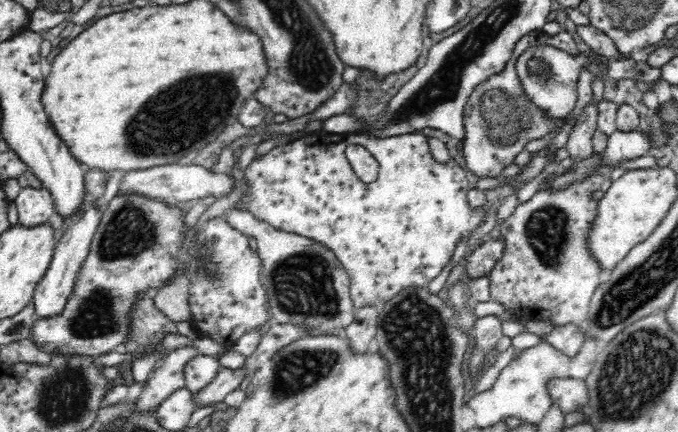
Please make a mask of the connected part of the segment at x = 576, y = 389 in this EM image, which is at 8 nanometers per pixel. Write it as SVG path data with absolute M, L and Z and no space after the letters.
M552 377L545 382L545 387L551 400L560 405L563 414L566 414L577 404L583 410L588 407L586 385L582 379Z

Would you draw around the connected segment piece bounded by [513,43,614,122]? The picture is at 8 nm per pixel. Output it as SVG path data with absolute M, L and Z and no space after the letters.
M537 43L534 46L525 48L520 56L516 59L513 64L515 68L515 74L517 74L518 80L521 84L523 95L547 118L547 120L566 120L568 116L572 115L572 110L577 103L577 81L579 80L580 72L588 69L590 64L594 66L609 66L614 59L605 58L604 56L596 56L593 54L586 54L583 52L578 53L567 53L566 51L557 49L552 45L546 43Z

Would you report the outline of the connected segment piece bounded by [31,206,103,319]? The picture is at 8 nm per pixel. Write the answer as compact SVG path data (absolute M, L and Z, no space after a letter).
M94 206L86 209L85 212L82 213L83 216L70 224L66 230L66 234L60 238L60 242L55 246L54 256L48 268L36 285L31 304L33 304L33 309L38 319L54 318L54 316L60 316L60 314L62 314L62 310L64 310L72 295L73 287L77 280L77 274L83 262L86 260L88 252L90 252L90 243L96 234L103 213Z

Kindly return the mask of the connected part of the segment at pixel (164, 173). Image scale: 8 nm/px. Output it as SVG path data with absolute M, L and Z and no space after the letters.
M166 164L155 166L146 170L133 170L125 172L118 181L119 196L144 196L152 200L167 200L169 202L187 203L194 199L201 199L206 195L216 195L223 198L232 190L234 179L228 174L212 173L199 165L192 164Z

